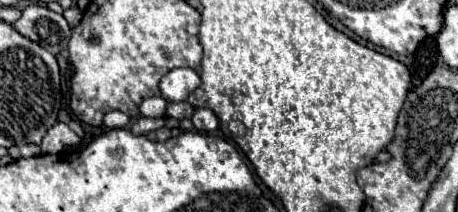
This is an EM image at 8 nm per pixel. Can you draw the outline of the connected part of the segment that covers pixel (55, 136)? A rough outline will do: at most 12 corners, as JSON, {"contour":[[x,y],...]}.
{"contour":[[55,123],[41,141],[41,153],[61,153],[79,145],[79,137],[65,125]]}

